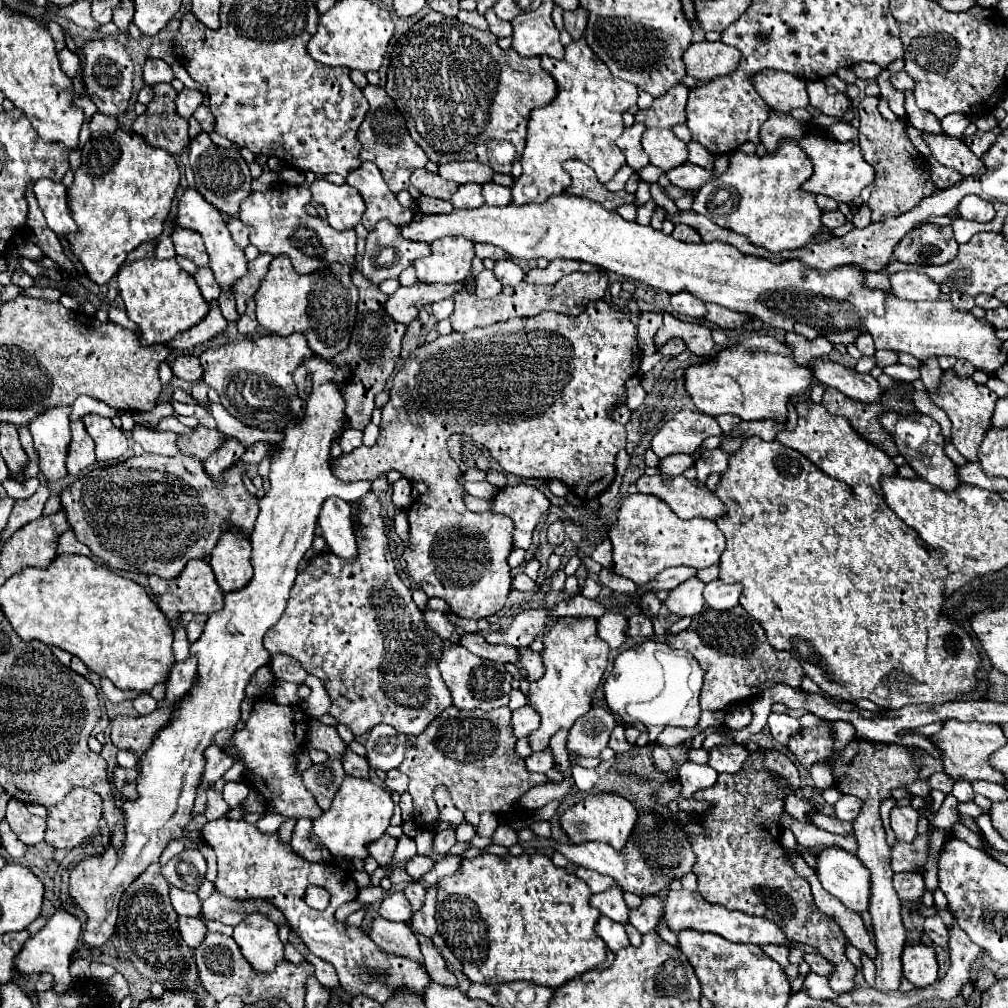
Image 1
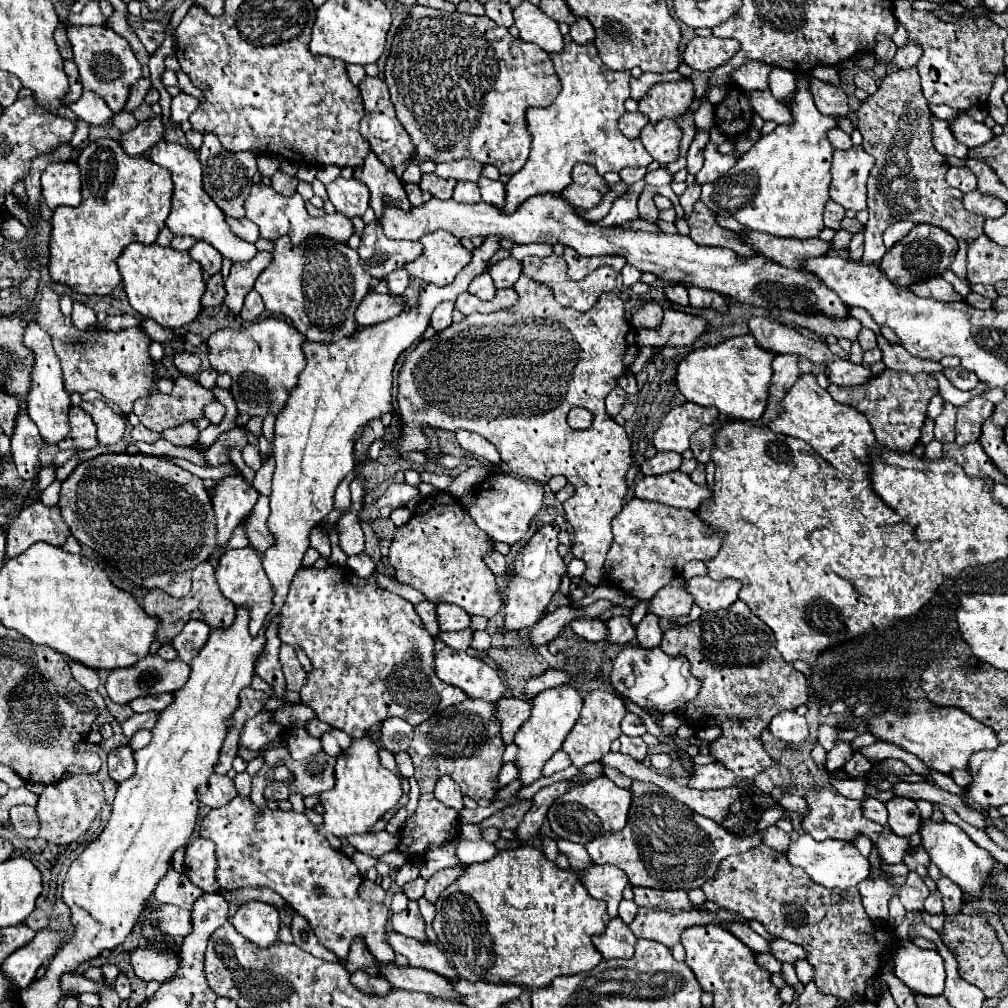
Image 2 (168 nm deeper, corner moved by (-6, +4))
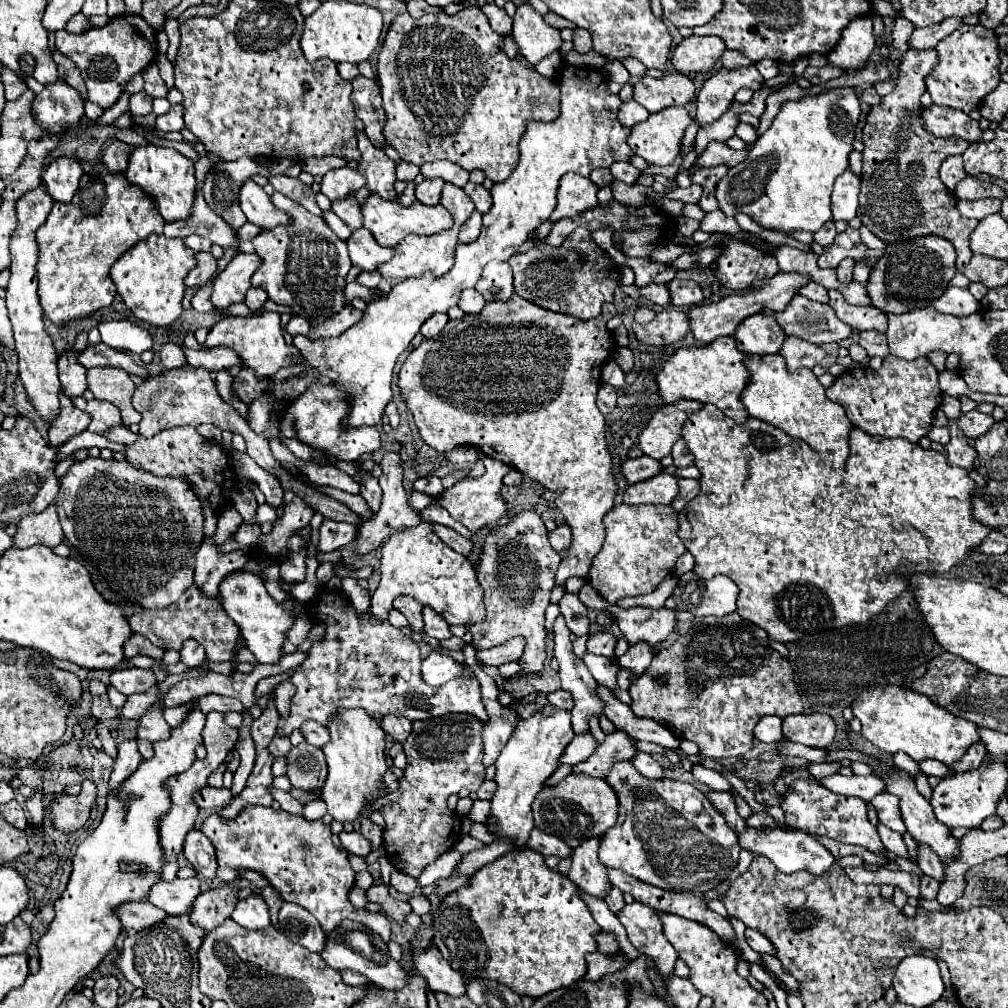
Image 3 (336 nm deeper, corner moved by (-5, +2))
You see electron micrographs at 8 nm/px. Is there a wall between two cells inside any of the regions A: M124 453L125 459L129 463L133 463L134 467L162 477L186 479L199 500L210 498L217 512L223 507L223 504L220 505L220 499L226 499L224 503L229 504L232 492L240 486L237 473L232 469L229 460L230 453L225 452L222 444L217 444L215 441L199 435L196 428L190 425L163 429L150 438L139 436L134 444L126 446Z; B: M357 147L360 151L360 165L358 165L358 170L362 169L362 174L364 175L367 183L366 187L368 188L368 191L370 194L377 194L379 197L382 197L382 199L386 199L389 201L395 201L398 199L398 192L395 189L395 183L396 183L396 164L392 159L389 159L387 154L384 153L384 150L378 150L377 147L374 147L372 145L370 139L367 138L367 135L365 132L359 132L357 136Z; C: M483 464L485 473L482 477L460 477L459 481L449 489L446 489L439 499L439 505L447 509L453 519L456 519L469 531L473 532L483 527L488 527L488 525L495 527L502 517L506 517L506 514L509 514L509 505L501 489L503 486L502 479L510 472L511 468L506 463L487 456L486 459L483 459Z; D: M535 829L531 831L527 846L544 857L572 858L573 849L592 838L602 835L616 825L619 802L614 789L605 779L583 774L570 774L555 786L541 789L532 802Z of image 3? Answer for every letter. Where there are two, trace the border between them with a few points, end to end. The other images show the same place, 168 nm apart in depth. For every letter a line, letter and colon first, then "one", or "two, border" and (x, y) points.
A: one
B: one
C: one
D: two, border (535, 828), (559, 837), (572, 850)

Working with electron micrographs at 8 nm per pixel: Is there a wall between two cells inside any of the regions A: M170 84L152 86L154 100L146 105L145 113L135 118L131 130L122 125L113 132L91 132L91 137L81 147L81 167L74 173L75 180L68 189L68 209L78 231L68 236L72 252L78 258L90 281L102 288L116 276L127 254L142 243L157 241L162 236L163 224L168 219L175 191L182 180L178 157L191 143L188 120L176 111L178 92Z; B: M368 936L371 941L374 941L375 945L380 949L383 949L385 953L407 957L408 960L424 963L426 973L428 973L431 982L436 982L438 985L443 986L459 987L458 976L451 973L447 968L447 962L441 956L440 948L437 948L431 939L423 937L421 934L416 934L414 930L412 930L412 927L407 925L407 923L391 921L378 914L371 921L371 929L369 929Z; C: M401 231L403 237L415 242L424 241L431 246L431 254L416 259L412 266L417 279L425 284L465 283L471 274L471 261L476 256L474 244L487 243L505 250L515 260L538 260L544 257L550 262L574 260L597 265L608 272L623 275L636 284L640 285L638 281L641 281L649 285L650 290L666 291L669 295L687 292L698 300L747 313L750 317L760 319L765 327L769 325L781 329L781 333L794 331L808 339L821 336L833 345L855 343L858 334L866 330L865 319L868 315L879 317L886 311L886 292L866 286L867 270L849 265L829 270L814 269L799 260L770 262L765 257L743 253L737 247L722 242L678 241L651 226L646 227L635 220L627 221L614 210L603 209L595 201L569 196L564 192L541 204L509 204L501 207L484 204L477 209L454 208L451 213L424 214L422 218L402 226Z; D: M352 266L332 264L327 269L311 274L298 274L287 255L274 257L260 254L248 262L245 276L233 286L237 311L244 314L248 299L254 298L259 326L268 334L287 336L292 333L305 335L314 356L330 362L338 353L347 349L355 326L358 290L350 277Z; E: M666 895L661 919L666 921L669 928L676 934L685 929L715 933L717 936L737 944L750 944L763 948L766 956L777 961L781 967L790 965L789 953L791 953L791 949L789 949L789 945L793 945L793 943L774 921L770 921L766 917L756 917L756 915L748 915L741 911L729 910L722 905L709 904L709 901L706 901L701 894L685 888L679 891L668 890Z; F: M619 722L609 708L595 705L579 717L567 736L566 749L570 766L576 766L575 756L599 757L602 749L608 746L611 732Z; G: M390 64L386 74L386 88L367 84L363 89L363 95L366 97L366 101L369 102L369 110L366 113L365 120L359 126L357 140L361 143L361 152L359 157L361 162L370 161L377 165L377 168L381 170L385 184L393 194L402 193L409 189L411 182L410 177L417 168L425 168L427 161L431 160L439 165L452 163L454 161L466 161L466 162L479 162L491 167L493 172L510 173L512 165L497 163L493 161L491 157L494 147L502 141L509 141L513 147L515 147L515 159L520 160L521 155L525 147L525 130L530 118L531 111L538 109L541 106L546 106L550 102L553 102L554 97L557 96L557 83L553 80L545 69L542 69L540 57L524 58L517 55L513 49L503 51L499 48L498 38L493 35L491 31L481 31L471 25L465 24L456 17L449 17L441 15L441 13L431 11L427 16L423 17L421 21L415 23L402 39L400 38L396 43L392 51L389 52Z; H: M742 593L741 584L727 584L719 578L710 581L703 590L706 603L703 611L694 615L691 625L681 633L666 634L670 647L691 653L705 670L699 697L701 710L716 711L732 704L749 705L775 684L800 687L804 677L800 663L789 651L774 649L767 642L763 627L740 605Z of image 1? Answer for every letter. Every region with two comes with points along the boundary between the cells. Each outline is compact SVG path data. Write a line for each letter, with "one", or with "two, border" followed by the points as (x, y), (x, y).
A: two, border (131, 130), (139, 133), (151, 145), (168, 150), (177, 157)
B: two, border (416, 934), (415, 936), (424, 962)
C: two, border (429, 243), (449, 234), (464, 236), (473, 244)
D: two, border (273, 258), (263, 278), (254, 297)
E: two, border (761, 947), (764, 944), (778, 944), (788, 947)
F: one
G: two, border (386, 88), (386, 94), (404, 119), (411, 138), (429, 159)
H: two, border (739, 605), (737, 604), (725, 610), (706, 606)

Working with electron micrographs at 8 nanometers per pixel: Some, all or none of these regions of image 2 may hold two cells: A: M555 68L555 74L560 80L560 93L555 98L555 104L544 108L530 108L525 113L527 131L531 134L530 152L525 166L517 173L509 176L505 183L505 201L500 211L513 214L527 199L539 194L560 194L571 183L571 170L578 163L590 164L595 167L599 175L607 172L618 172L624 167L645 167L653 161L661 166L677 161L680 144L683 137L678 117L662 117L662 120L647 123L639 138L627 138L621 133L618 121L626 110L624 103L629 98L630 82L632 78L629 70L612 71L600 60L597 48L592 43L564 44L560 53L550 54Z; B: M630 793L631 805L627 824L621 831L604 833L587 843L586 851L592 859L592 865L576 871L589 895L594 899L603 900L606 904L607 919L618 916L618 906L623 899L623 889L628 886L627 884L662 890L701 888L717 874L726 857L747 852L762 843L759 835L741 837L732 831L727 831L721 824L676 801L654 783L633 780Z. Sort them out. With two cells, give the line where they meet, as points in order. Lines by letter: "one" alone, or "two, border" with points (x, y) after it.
A: two, border (639, 137), (642, 146), (654, 160)
B: two, border (592, 862), (594, 861), (597, 864), (610, 863), (617, 866), (626, 874), (629, 883)

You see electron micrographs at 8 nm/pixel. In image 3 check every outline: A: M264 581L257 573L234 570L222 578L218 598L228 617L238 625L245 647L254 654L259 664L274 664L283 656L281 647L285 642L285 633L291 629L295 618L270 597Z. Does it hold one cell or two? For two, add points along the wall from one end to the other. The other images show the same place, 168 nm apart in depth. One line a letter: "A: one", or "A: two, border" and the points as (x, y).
A: one

